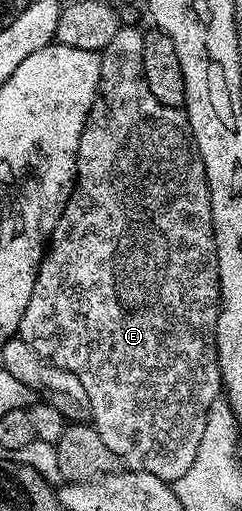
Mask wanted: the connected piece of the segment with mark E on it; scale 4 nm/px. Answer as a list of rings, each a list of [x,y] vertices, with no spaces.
[[[122,25],[100,55],[100,84],[94,105],[84,122],[82,137],[78,141],[76,181],[72,195],[66,200],[60,220],[56,222],[52,237],[46,244],[44,259],[40,262],[34,281],[34,293],[30,293],[30,305],[26,305],[26,313],[22,313],[18,338],[26,341],[26,345],[38,353],[38,357],[74,373],[74,377],[86,385],[86,397],[90,397],[90,422],[98,437],[102,437],[102,442],[110,448],[110,453],[114,453],[127,470],[152,473],[168,484],[173,484],[194,462],[202,433],[206,430],[206,413],[210,413],[210,405],[214,405],[214,401],[222,395],[216,348],[216,322],[220,316],[220,270],[212,224],[212,190],[208,187],[206,169],[200,150],[196,147],[196,138],[192,136],[187,114],[181,108],[162,105],[162,101],[150,93],[150,85],[146,85],[142,69],[143,40],[144,31],[141,28]]]

